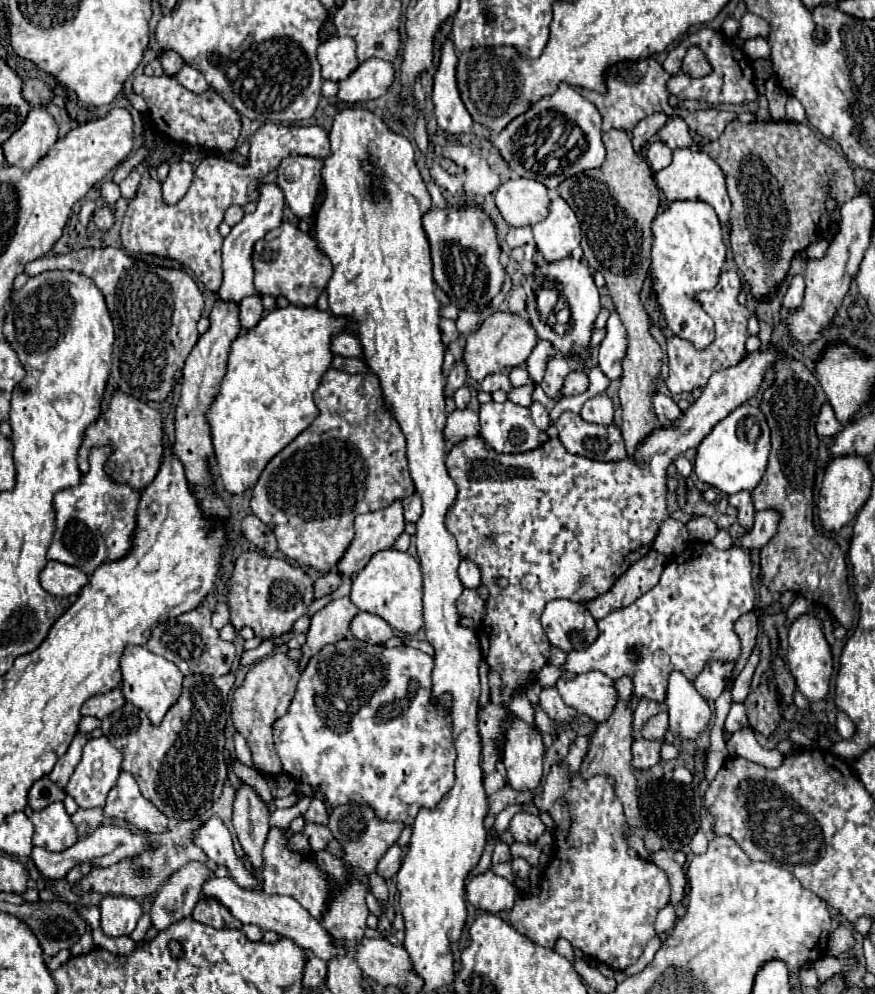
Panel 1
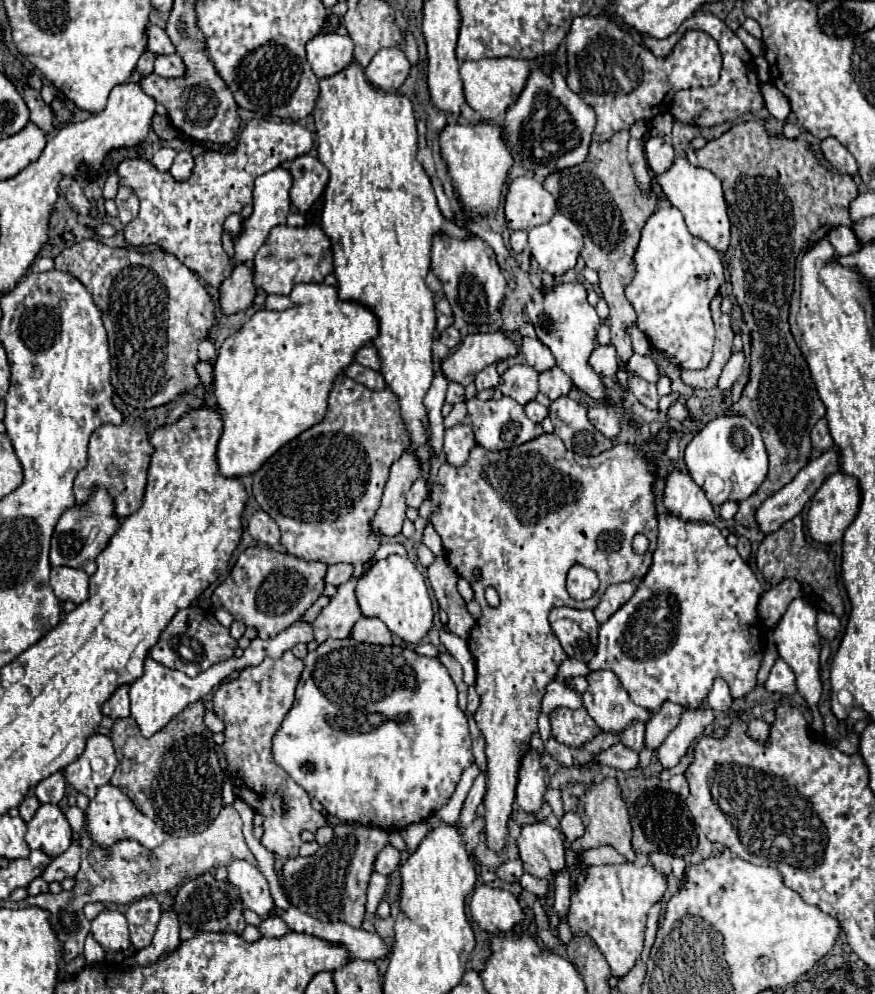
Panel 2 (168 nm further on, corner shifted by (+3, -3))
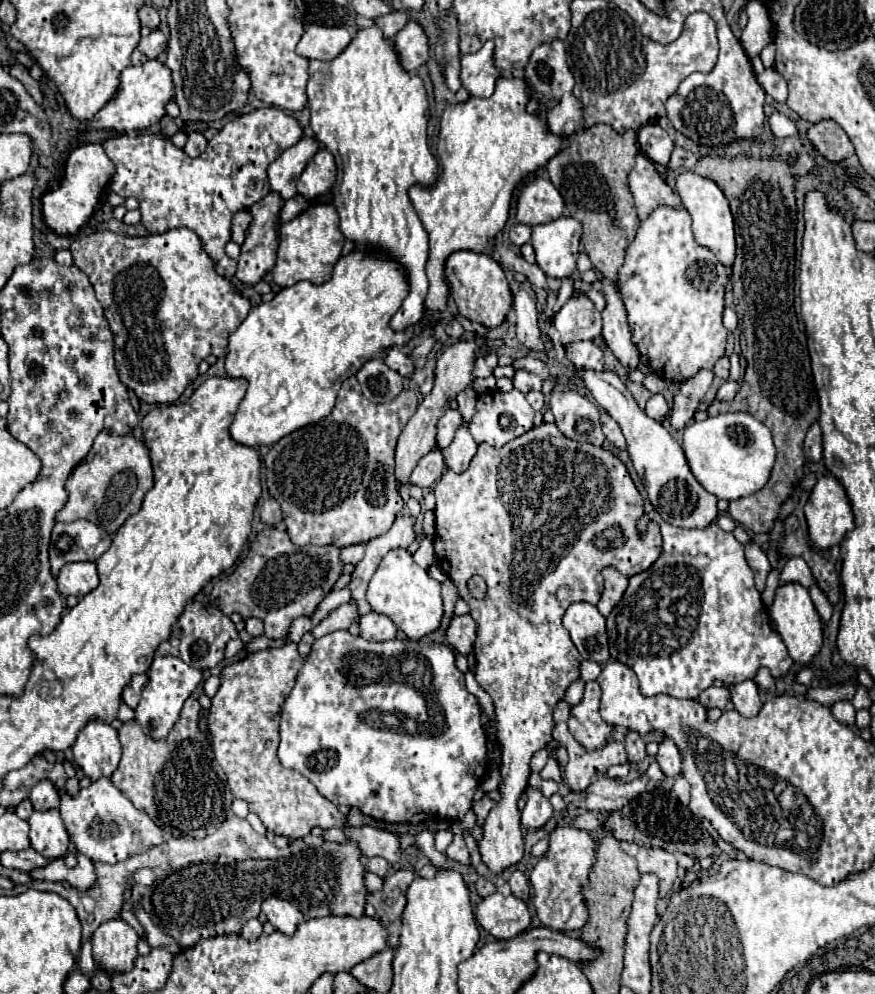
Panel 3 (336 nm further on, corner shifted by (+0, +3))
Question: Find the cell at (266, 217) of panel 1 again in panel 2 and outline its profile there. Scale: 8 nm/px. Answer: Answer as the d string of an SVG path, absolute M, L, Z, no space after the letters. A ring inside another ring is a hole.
M274 168L274 170L270 170L270 172L256 178L256 184L254 184L254 212L250 214L250 218L244 220L242 230L236 236L232 236L232 242L234 242L232 264L234 266L246 264L248 268L252 268L254 254L266 242L266 236L270 234L270 230L274 226L286 224L286 216L290 212L290 198L288 198L290 186L292 186L292 176L284 168Z

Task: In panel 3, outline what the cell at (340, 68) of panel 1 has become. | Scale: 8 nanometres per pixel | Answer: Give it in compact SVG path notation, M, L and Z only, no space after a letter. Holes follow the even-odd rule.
M309 24L305 34L301 36L299 44L297 44L297 54L301 54L307 60L333 60L337 54L341 54L347 44L351 42L351 34L343 28L343 26L319 26L319 24Z

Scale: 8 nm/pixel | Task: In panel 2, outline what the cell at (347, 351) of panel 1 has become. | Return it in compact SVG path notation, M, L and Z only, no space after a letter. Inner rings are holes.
M362 346L354 360L366 368L372 368L372 370L380 370L380 360L378 360L378 354L376 354L376 348L374 346Z

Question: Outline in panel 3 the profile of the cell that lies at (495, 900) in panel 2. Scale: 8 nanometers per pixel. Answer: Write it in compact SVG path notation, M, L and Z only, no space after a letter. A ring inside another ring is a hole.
M495 892L483 898L477 906L477 922L497 940L509 940L525 932L531 926L531 914L523 900L513 894L505 896Z

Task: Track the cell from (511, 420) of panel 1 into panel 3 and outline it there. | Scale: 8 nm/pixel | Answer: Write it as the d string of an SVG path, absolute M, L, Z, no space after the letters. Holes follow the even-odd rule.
M511 390L511 392L487 392L481 394L477 400L477 410L475 416L469 424L469 432L475 438L475 442L487 442L491 446L501 448L503 444L507 444L509 440L529 432L533 428L533 408L529 406L529 402L525 400L525 396L519 390Z

